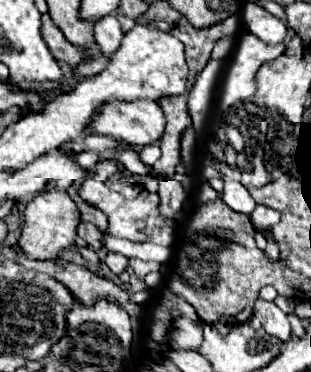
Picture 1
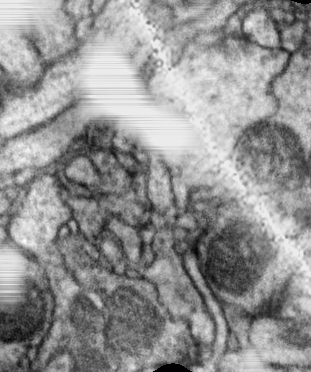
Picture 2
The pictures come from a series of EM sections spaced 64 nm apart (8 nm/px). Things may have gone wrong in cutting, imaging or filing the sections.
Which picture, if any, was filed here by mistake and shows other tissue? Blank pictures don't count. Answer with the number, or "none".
none

